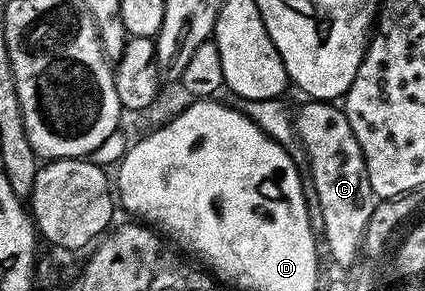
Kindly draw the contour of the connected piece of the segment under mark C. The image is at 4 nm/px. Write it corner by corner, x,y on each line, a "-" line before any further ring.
306,99
303,102
293,114
294,129
312,167
312,185
320,199
321,217
324,218
323,235
335,263
349,270
358,253
363,252
364,231
376,204
372,183
368,183
364,155
360,143
356,143
356,135
352,135
345,108
329,101

